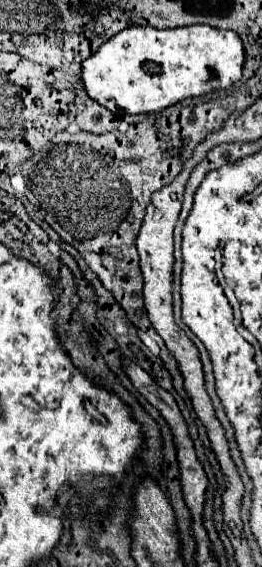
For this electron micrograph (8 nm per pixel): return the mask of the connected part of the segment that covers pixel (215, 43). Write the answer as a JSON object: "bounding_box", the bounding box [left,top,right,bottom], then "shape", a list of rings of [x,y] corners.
{"bounding_box":[83,26,243,112],"shape":[[[129,26],[109,38],[95,56],[83,62],[83,84],[87,94],[111,112],[161,112],[185,98],[229,88],[241,80],[243,64],[243,42],[231,30],[211,26],[183,26],[167,30]]]}

